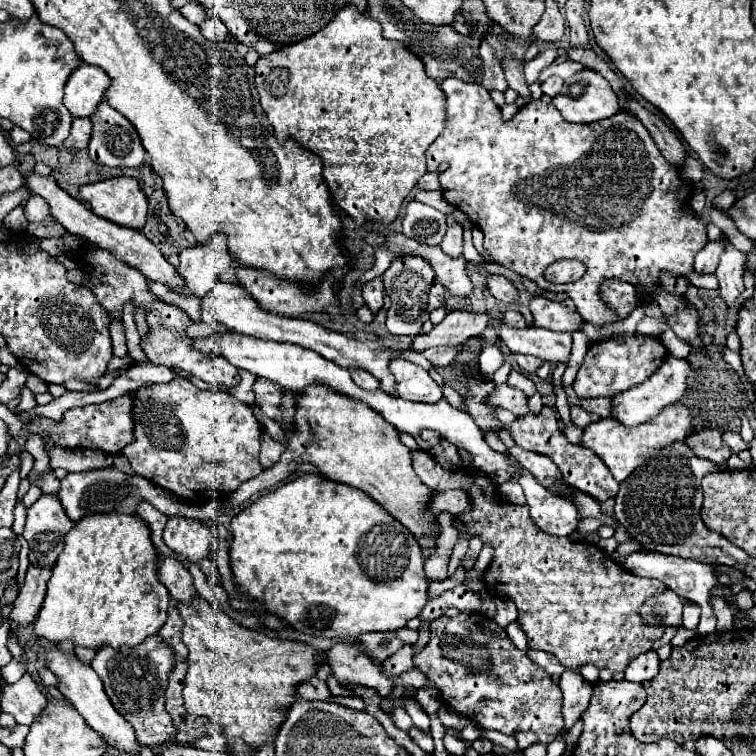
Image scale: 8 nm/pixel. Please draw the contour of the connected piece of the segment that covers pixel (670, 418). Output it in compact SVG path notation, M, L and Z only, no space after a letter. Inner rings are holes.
M671 404L667 408L663 408L663 412L659 412L657 416L653 416L651 420L637 424L633 428L623 426L621 422L615 422L613 418L601 418L599 422L589 424L583 430L583 438L581 438L581 446L593 450L609 468L609 472L613 474L615 480L625 480L639 464L643 464L643 460L647 460L647 456L651 456L651 452L669 446L671 442L683 440L685 432L691 430L691 410L681 406L681 404Z

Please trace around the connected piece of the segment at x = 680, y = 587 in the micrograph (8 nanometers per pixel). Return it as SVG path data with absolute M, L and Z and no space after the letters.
M647 552L647 554L631 554L627 556L623 568L635 576L645 576L645 578L657 578L661 580L667 588L671 588L675 594L679 594L685 600L691 600L695 604L699 604L703 608L701 614L701 626L707 626L707 630L715 630L715 616L711 612L711 588L715 588L719 582L713 576L713 566L711 564L701 564L697 560L685 560L685 558L677 558L677 556L665 556L659 552Z

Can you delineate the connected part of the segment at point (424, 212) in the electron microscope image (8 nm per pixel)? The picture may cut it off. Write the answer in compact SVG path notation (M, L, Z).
M409 202L403 218L403 234L407 238L419 240L419 244L427 246L439 246L445 236L445 230L445 214L421 202Z

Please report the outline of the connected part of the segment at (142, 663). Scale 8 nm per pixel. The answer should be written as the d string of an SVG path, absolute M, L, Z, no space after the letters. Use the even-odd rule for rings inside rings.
M159 634L149 636L147 640L143 640L143 644L135 648L101 648L91 660L91 668L103 680L111 704L133 726L139 744L151 746L175 740L177 730L171 722L171 716L165 712L165 688L175 662L177 658Z

